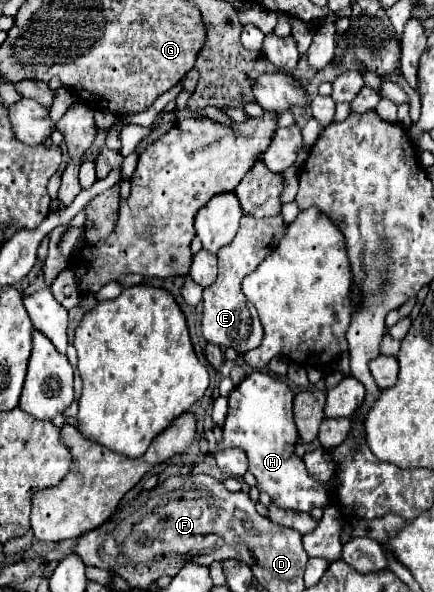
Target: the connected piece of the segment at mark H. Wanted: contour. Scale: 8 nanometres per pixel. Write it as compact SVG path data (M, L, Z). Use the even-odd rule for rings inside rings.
M262 372L248 374L228 396L228 414L226 414L226 422L222 426L222 434L224 434L222 448L240 448L240 450L246 452L248 462L250 462L248 470L256 476L258 490L270 494L272 502L278 508L296 510L296 512L310 512L312 508L326 508L330 504L330 500L326 496L324 484L310 478L302 458L298 458L294 454L294 444L296 444L296 438L298 438L298 430L296 430L296 424L294 424L292 400L294 400L294 394L284 382L278 382L276 378L272 378L268 374L262 374Z

